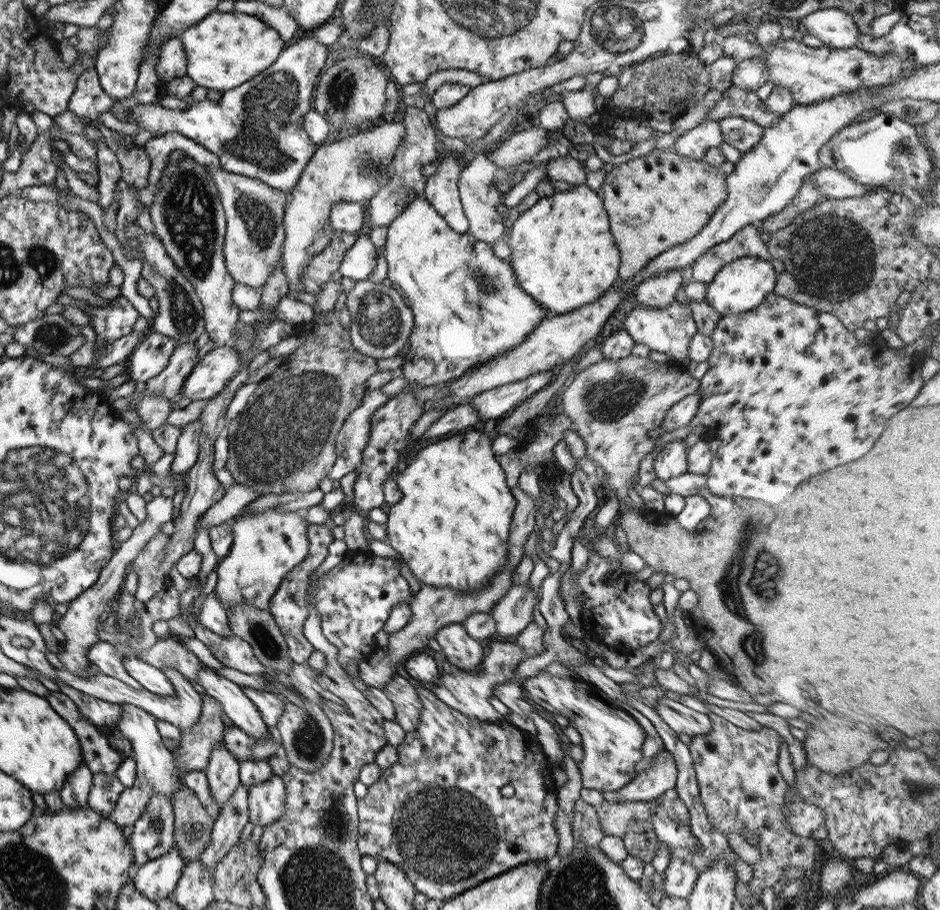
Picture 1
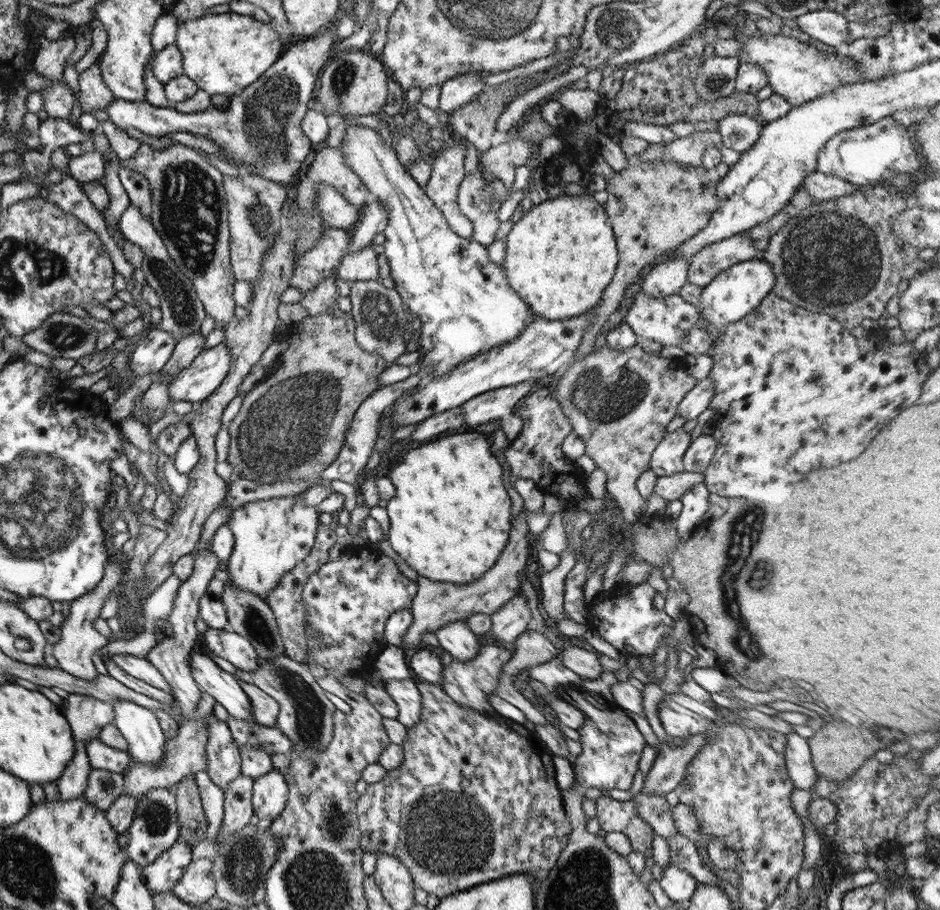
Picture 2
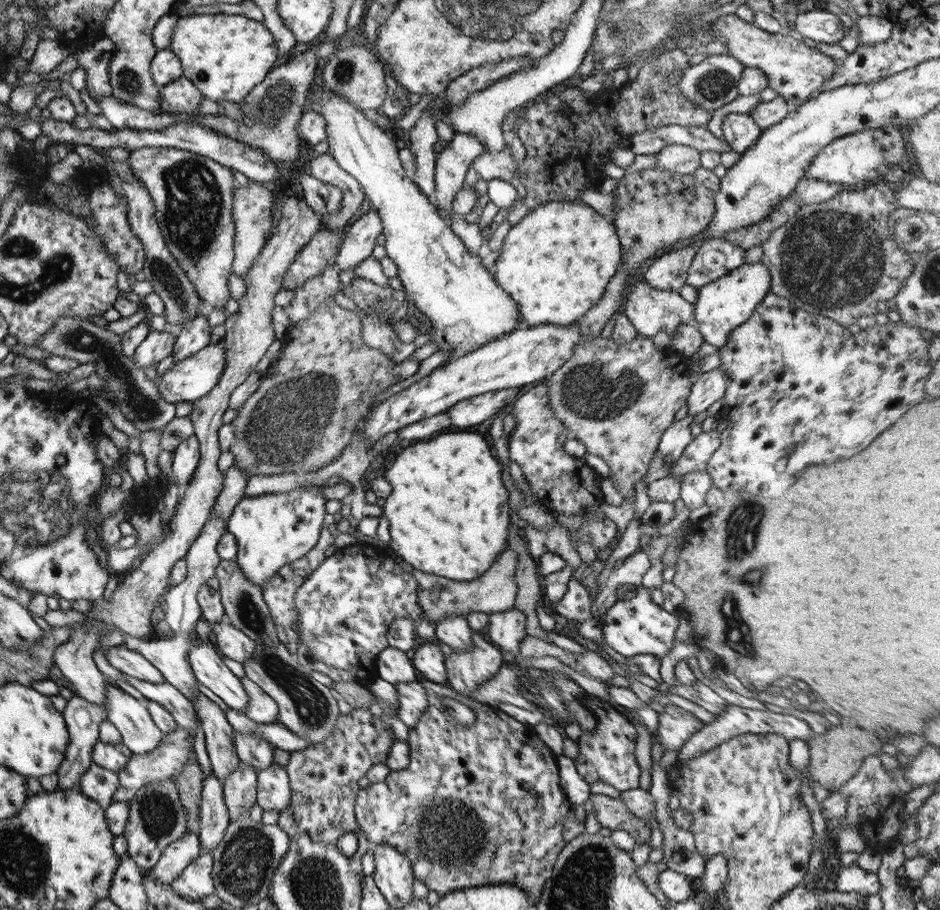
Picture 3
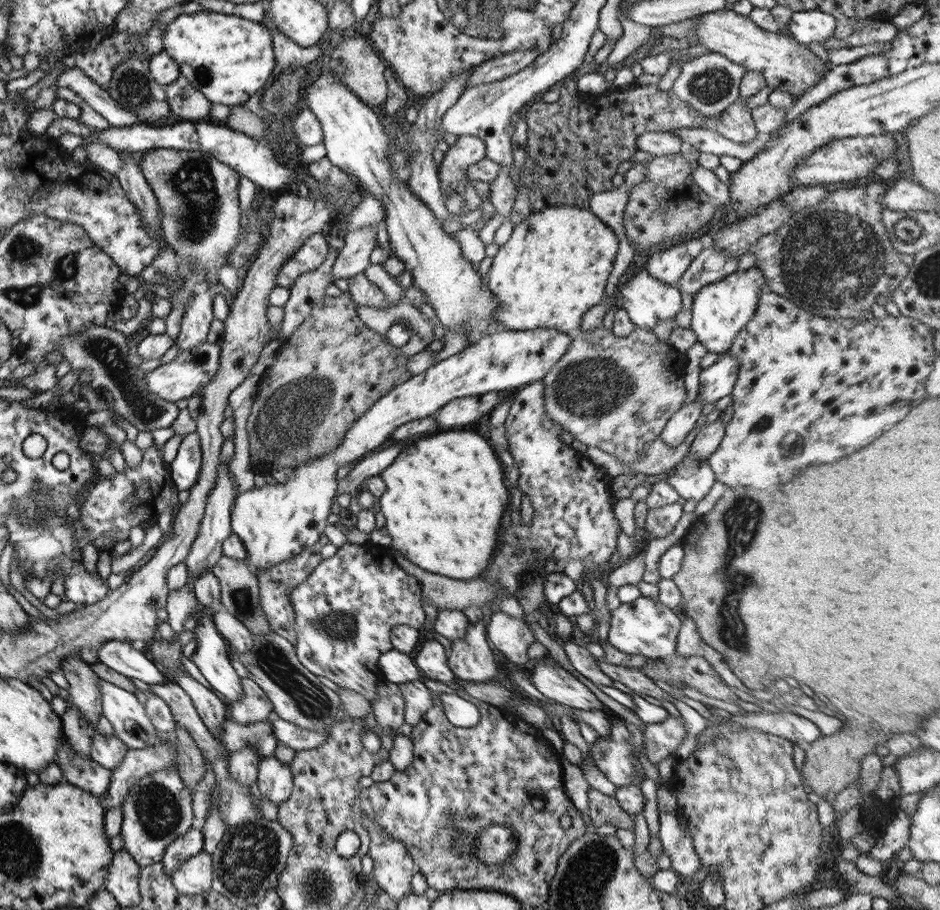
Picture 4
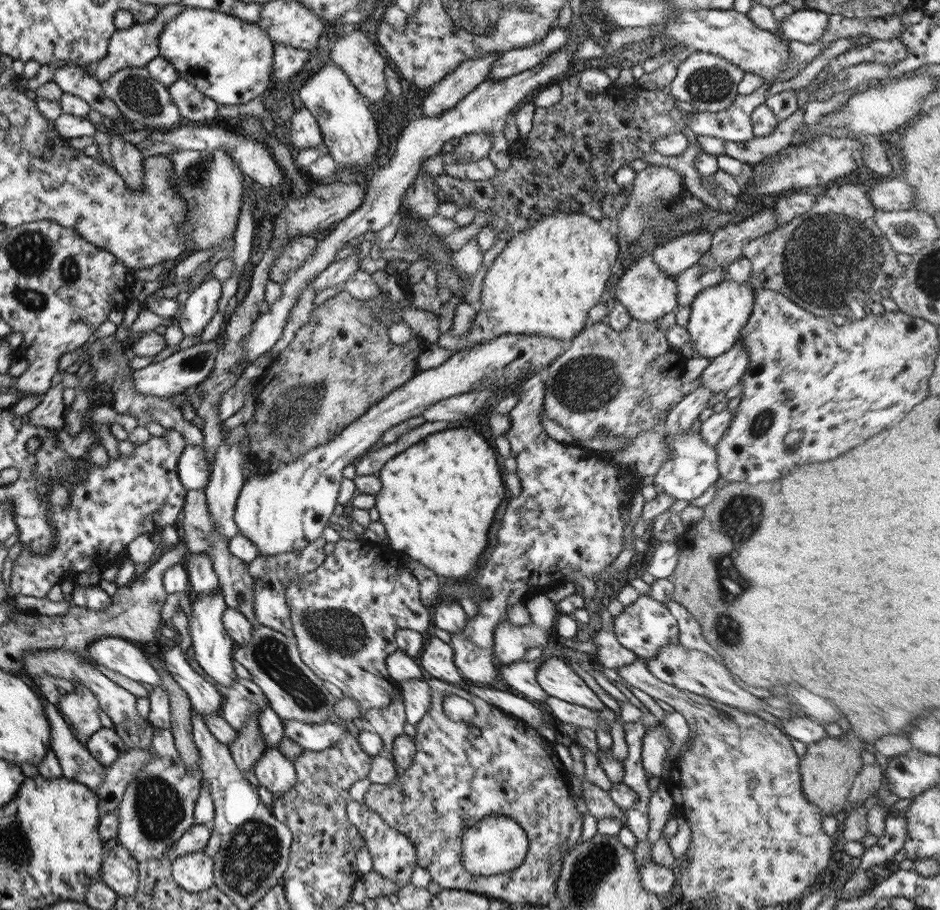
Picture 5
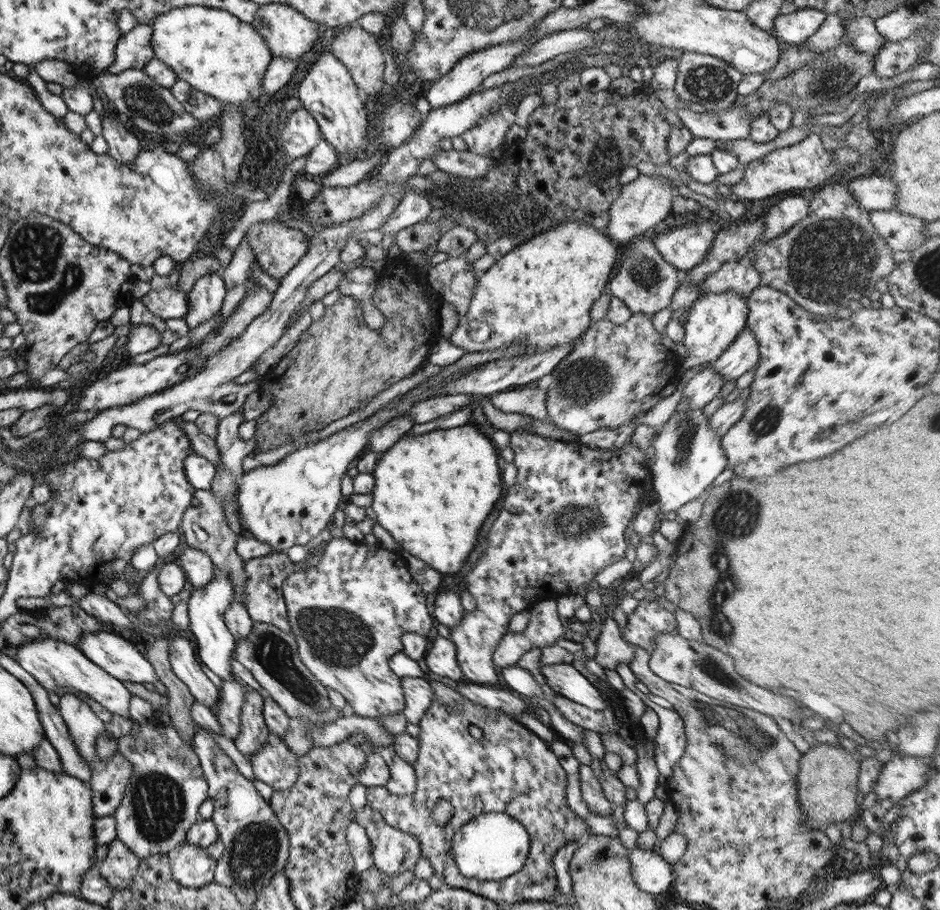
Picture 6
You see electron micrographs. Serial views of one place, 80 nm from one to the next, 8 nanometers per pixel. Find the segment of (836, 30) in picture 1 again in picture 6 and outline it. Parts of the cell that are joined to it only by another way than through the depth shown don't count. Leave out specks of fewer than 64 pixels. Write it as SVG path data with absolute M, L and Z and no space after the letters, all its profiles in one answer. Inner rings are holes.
M809 8L777 15L769 31L783 46L799 45L817 32L826 14L820 10Z

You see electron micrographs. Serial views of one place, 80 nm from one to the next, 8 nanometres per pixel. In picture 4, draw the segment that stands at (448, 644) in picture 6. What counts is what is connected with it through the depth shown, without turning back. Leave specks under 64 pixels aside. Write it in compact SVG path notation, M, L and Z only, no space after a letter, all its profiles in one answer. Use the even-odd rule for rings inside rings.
M434 639L425 641L414 658L414 665L431 680L454 685L455 677L447 666L445 650Z

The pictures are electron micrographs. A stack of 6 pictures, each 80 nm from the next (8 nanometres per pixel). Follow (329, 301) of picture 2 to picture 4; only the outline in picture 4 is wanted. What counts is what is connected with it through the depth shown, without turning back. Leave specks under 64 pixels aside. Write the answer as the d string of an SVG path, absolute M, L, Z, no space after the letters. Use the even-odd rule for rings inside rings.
M328 252L327 258L315 270L300 274L290 286L287 303L283 306L284 312L283 320L281 322L281 334L279 334L277 338L279 347L285 340L289 340L289 336L293 334L293 330L298 328L298 326L309 317L309 312L311 311L313 304L320 301L320 299L326 294L326 288L332 286L331 267L334 263L335 257L335 252Z

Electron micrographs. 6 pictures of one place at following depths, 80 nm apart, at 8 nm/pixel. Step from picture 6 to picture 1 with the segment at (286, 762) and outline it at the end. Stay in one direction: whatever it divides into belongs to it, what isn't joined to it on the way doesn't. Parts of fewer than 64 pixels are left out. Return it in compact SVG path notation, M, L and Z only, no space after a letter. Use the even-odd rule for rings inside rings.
M271 775L269 781L248 787L247 819L253 825L265 827L283 815L285 785L281 777Z

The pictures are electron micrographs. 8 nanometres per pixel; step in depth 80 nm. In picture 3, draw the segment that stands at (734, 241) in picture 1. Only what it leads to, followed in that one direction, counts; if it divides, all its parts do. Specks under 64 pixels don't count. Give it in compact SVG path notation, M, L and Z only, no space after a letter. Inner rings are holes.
M721 238L707 239L695 251L684 284L695 289L701 288L743 264L745 253L745 250L735 243Z

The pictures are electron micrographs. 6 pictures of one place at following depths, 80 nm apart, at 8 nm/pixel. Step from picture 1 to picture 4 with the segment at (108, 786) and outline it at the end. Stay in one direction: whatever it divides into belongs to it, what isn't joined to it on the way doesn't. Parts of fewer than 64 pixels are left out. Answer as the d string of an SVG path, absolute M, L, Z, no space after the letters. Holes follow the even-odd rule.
M63 732L55 763L62 770L64 782L81 788L97 798L103 798L109 785L110 770L99 766L89 756L76 756L66 743Z

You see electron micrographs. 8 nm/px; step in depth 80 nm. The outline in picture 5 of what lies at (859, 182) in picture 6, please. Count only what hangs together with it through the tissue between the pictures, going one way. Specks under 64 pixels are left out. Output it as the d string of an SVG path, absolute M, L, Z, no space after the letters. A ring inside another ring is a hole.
M875 181L868 186L868 197L876 210L907 210L912 208L914 190L904 181Z

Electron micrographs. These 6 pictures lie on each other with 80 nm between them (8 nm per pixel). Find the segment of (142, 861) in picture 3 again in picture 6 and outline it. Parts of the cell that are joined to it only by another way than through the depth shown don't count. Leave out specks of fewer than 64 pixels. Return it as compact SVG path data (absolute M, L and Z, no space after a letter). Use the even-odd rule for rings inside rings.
M155 716L147 722L137 724L140 726L140 732L129 732L116 739L118 752L131 764L132 770L123 790L121 803L113 812L112 818L115 822L116 839L139 860L150 855L167 854L181 845L187 830L199 820L199 805L208 797L207 781L191 743L183 742L174 728L161 724Z

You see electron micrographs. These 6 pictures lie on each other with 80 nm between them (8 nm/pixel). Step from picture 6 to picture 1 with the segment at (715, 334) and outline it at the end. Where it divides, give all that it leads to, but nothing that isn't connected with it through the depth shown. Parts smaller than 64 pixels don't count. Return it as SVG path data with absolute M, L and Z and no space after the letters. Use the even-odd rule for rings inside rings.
M756 256L736 258L724 264L708 283L704 301L711 310L717 312L719 318L743 314L756 308L763 299L772 292L776 283L776 274L771 262Z

